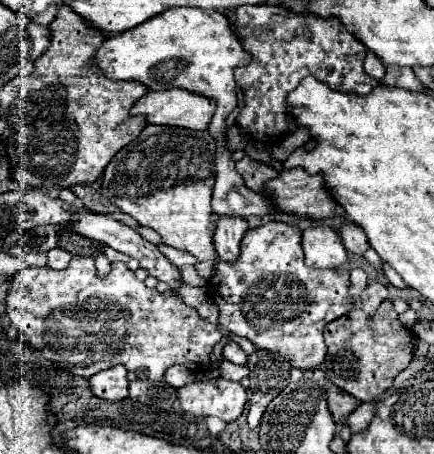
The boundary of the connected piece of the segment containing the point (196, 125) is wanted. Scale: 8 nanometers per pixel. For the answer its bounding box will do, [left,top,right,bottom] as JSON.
[130,89,214,131]

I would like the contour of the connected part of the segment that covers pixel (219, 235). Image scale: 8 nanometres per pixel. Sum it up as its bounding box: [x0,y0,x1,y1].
[214,217,248,261]

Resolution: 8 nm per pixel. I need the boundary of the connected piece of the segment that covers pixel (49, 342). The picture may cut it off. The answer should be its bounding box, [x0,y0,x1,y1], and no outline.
[6,257,222,381]

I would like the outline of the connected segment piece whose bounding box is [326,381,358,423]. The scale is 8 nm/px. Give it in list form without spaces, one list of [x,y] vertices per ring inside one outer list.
[[[326,381],[326,399],[328,399],[328,407],[336,423],[344,423],[346,415],[350,415],[350,411],[358,407],[358,401],[352,395],[334,387],[334,383],[330,381]]]

